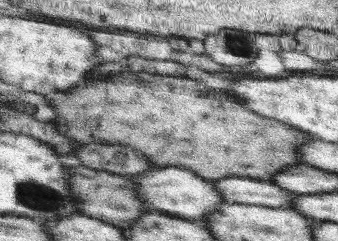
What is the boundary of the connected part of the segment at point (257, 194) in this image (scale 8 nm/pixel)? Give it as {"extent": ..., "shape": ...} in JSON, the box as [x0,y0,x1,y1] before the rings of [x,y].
{"extent":[215,177,295,208],"shape":[[[229,177],[215,179],[215,188],[221,192],[226,203],[289,208],[295,201],[295,192],[283,189],[269,181],[249,179],[249,177]]]}

